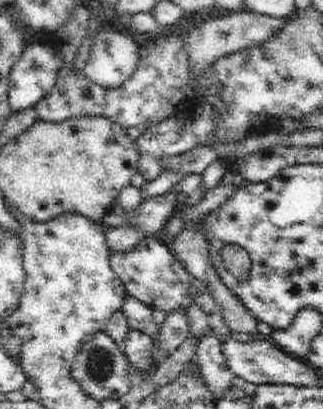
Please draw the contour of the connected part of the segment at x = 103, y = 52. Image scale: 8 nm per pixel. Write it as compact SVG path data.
M106 23L93 42L84 74L101 87L113 90L121 87L137 69L140 40L131 33Z

